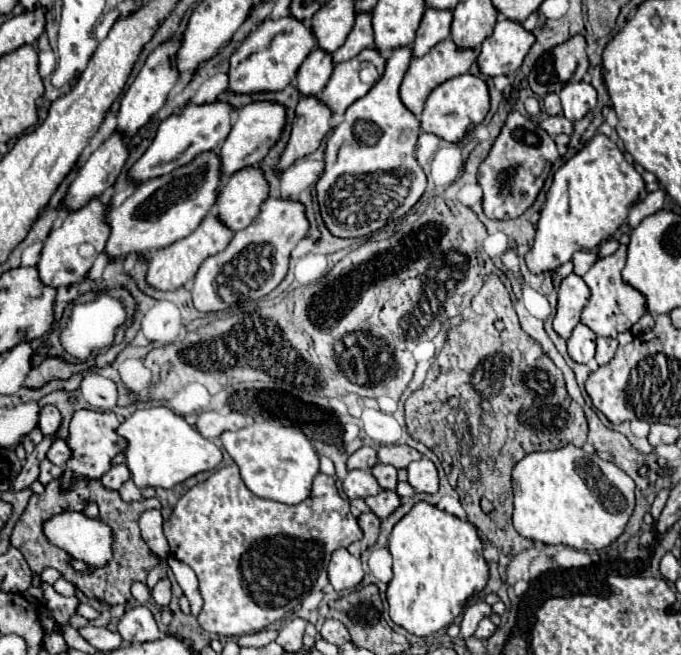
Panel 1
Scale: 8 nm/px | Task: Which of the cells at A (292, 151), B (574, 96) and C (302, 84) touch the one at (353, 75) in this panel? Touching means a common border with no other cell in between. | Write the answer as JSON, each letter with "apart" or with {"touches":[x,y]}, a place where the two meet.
{"A":{"touches":[324,104]},"B":"apart","C":{"touches":[327,81]}}

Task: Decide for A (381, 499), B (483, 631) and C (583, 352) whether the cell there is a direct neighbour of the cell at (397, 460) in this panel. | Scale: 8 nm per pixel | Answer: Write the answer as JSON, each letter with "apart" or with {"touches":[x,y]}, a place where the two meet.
{"A":"apart","B":"apart","C":"apart"}

